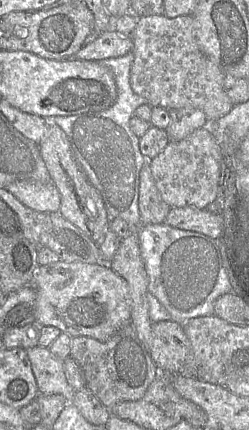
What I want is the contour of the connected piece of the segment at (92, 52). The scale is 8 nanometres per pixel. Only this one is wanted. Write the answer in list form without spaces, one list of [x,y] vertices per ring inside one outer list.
[[[110,28],[92,42],[84,44],[72,58],[68,59],[99,61],[121,57],[132,52],[132,50],[132,39],[122,36],[116,30]]]

